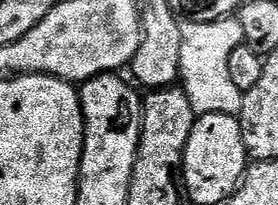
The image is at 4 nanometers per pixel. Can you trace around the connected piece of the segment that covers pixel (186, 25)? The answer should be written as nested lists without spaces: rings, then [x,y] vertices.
[[[231,17],[216,21],[186,19],[181,22],[179,31],[182,36],[180,81],[196,115],[239,116],[244,96],[231,82],[229,67],[231,52],[244,42],[239,18]]]

